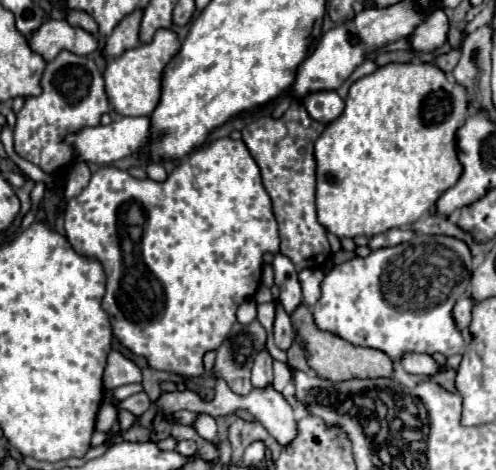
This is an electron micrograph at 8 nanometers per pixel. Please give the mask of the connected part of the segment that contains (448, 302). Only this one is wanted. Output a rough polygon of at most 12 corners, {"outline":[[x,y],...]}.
{"outline":[[414,235],[334,265],[312,315],[392,359],[448,357],[462,241]]}

